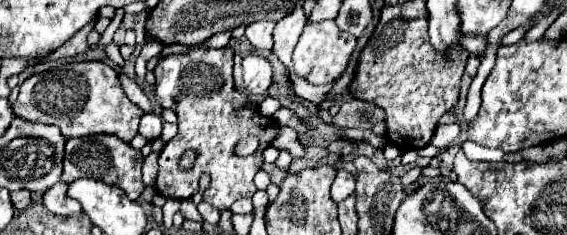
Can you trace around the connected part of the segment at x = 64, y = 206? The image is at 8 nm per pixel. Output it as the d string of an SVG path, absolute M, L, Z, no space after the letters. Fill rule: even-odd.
M56 182L50 190L46 190L44 192L44 204L46 204L46 208L50 210L50 212L56 212L56 214L60 214L60 216L68 216L68 214L78 214L78 212L82 212L82 206L80 206L80 202L78 200L74 200L74 198L68 198L66 194L62 194L62 184L66 184L66 182Z

